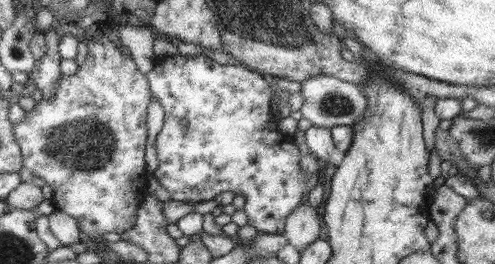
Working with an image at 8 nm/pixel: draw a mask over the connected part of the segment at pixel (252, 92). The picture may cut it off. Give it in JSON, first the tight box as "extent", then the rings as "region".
{"extent":[145,54,321,234],"region":[[[204,54],[183,56],[163,56],[156,58],[149,63],[149,71],[145,75],[148,82],[150,95],[157,99],[161,108],[164,109],[163,127],[155,139],[155,149],[157,158],[157,168],[152,172],[155,179],[169,192],[169,198],[172,201],[179,201],[189,206],[195,206],[198,203],[213,200],[221,192],[229,191],[235,194],[242,194],[245,197],[243,212],[246,215],[246,223],[251,224],[261,233],[282,234],[286,217],[298,207],[301,201],[305,200],[312,191],[313,187],[321,180],[321,172],[315,174],[301,174],[299,170],[299,161],[301,154],[299,148],[288,137],[280,133],[277,128],[278,117],[275,117],[271,111],[271,93],[274,89],[272,82],[265,75],[259,72],[249,70],[245,66],[235,67],[235,65],[219,65],[213,59]]]}

